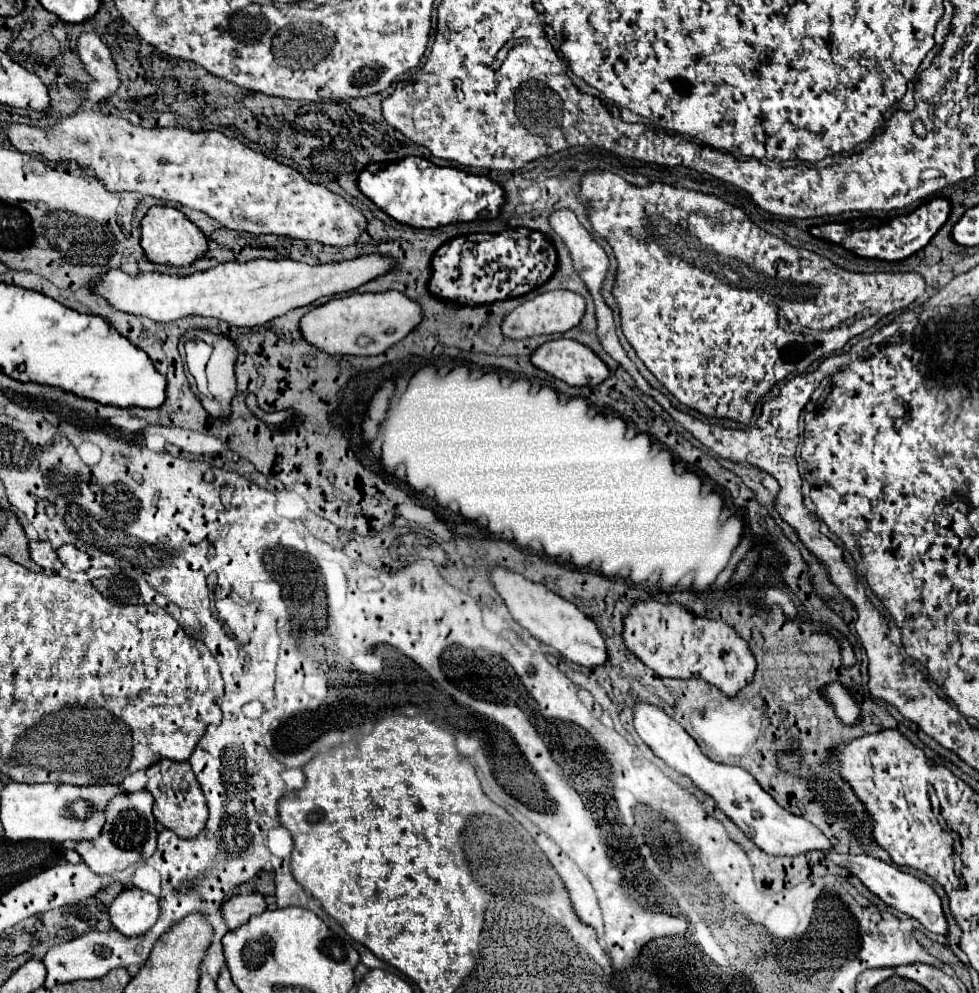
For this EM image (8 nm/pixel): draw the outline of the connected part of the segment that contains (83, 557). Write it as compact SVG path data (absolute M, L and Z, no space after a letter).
M63 545L57 549L57 555L61 559L61 563L69 569L69 571L87 571L91 567L91 559L85 551L77 549L75 545Z

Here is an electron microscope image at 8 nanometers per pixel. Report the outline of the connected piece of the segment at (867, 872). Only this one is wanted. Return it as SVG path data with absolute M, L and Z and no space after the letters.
M825 853L825 855L831 857L833 863L837 863L839 867L845 867L851 875L859 877L861 883L873 895L877 895L885 905L889 905L889 907L893 907L893 909L917 919L931 933L937 933L937 935L947 935L949 933L947 919L945 919L943 907L941 907L941 899L939 899L939 895L935 893L935 889L929 883L921 881L919 877L915 877L911 873L901 871L895 865L879 861L879 859L871 857L871 855L839 855L839 853Z

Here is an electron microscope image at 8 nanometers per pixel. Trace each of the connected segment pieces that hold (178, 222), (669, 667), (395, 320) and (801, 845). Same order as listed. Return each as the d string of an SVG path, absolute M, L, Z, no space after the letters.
M153 205L147 215L141 219L141 247L145 249L149 261L153 263L163 263L163 265L175 265L175 267L185 267L193 263L195 259L203 257L207 251L207 237L203 231L191 223L185 213L181 213L175 207L165 207L165 205Z
M635 601L623 617L623 643L657 675L675 679L701 677L727 695L743 689L751 681L751 673L755 673L755 657L731 625L697 617L681 603Z
M401 291L353 293L349 297L335 297L309 311L301 319L301 333L311 345L331 355L379 355L407 337L421 319L421 305Z
M635 699L633 703L633 725L637 735L653 749L653 753L665 761L667 767L687 775L701 791L711 795L719 809L735 821L735 825L765 853L769 855L803 855L809 851L833 851L831 841L811 823L807 823L803 817L793 815L791 811L777 805L777 801L761 789L761 785L741 767L715 763L709 757L705 757L695 743L693 737L675 721L671 719L663 709L643 701Z

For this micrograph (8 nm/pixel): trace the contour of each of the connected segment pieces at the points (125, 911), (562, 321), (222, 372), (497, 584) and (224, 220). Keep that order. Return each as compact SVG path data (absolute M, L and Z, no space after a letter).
M125 887L109 907L113 927L125 937L143 935L159 919L159 899L137 887Z
M547 291L537 295L531 301L525 301L523 305L519 305L517 309L513 309L505 321L503 321L503 335L509 339L527 339L527 337L537 337L537 335L561 335L573 327L577 327L585 315L587 303L585 297L573 291Z
M187 331L185 341L189 339L207 339L207 343L213 347L211 359L207 363L209 391L213 399L201 395L193 377L189 375L191 389L201 399L211 417L225 417L229 415L231 399L235 395L235 345L227 335L215 335L211 331Z
M495 565L489 571L489 581L493 583L495 591L505 601L505 605L507 605L509 613L513 615L513 619L523 629L527 629L537 641L541 641L545 645L551 645L565 659L569 659L569 661L573 661L577 665L583 665L583 667L603 665L607 653L605 653L605 645L603 645L603 639L599 635L599 629L573 603L569 603L563 597L555 595L545 585L533 583L533 581L525 579L523 575L515 573L515 571L509 571L505 567L499 567L499 565Z
M81 103L73 115L63 117L59 123L49 127L7 123L1 129L9 143L21 153L37 153L55 163L81 167L87 175L103 181L109 191L137 191L203 211L227 229L247 231L253 235L285 235L331 247L355 245L361 233L367 229L367 219L359 207L353 207L325 185L311 183L297 169L269 159L267 155L249 149L241 141L225 137L221 131L193 133L183 127L139 127L123 117L105 115L87 103Z

